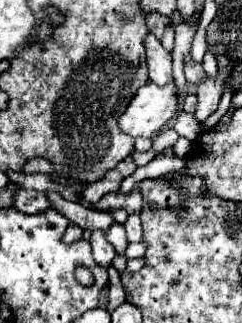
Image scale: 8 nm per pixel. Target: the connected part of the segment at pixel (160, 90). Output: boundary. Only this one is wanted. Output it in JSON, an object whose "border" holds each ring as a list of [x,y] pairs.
{"border":[[[171,81],[165,87],[147,83],[131,99],[125,113],[119,117],[119,127],[131,137],[153,137],[179,109],[177,87]]]}

